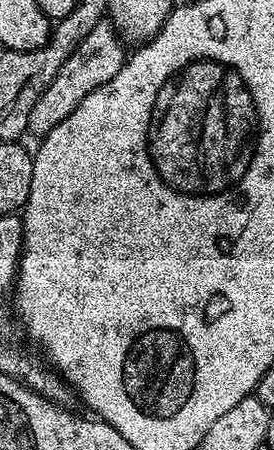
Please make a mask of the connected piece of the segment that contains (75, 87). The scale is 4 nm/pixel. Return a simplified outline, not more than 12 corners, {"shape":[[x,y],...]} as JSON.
{"shape":[[109,21],[88,32],[28,115],[44,136],[128,57]]}

